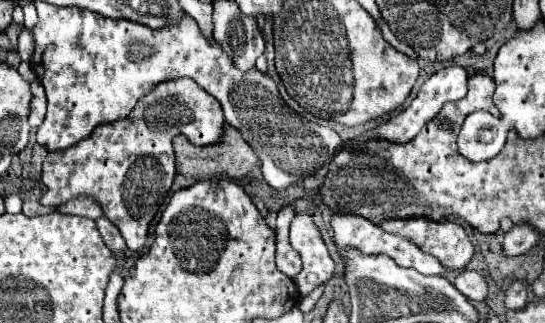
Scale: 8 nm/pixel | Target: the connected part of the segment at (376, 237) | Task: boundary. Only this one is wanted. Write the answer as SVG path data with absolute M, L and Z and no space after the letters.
M332 214L332 228L334 228L334 242L340 248L344 246L354 246L366 254L386 254L390 258L396 260L396 264L400 264L402 268L414 268L420 274L434 274L434 276L446 276L446 268L442 268L442 264L432 256L422 252L418 246L414 246L410 240L396 236L396 234L388 234L384 232L380 226L374 226L370 222L366 222L362 216L350 216L350 214Z

